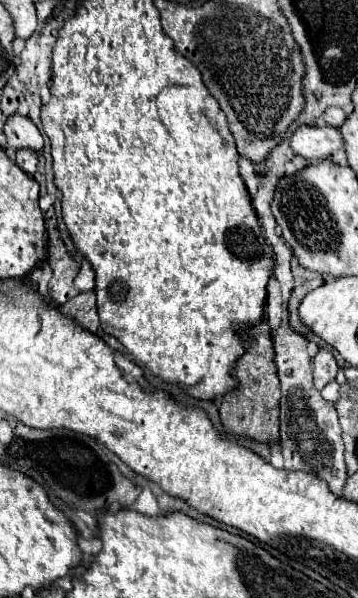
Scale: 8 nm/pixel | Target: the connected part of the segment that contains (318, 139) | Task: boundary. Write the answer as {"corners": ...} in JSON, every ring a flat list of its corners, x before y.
{"corners":[[298,127,290,135,290,147,308,161,318,161,342,149,342,137,336,127]]}

